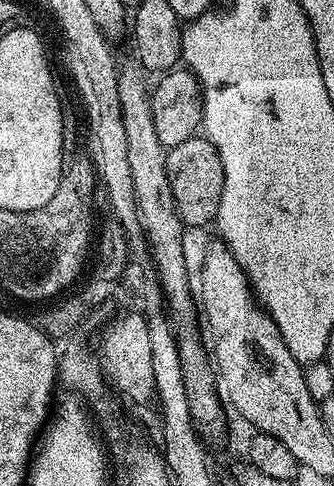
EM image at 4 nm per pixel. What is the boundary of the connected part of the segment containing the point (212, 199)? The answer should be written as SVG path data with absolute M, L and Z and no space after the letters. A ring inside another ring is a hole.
M196 135L180 145L168 148L165 168L182 224L189 229L212 224L216 220L219 201L222 200L225 188L225 170L213 143L203 135Z

